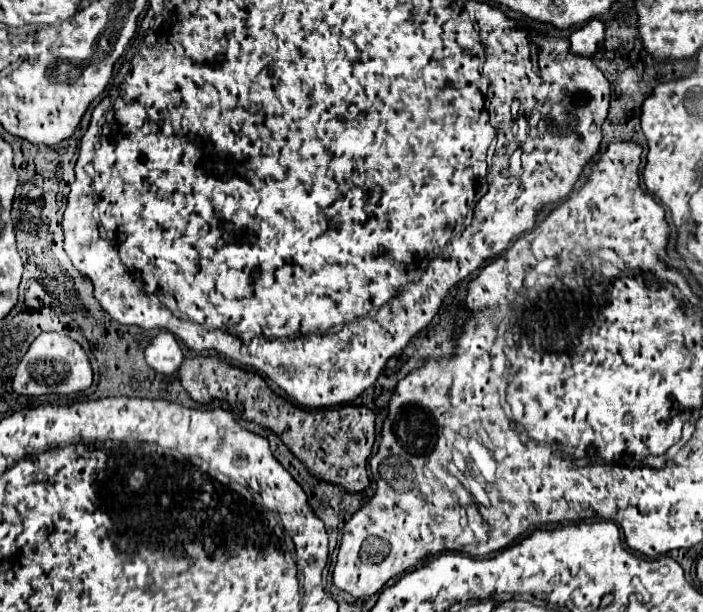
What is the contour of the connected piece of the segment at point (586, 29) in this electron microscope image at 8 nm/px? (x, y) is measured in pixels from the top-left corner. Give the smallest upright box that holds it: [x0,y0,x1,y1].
[571,19,605,55]

